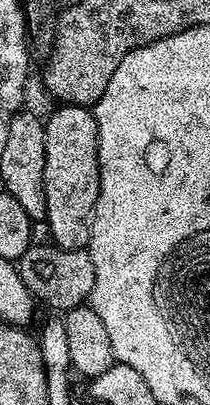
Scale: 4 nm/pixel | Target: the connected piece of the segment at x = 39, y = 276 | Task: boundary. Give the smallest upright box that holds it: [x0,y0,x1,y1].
[16,244,95,312]

